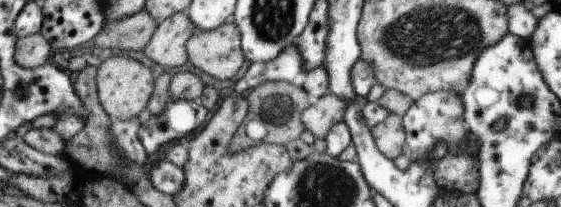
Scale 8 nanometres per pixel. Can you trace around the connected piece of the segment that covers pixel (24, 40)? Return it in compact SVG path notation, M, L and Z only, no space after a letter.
M41 33L19 38L16 62L25 69L38 69L46 65L52 56L52 49L50 42Z

